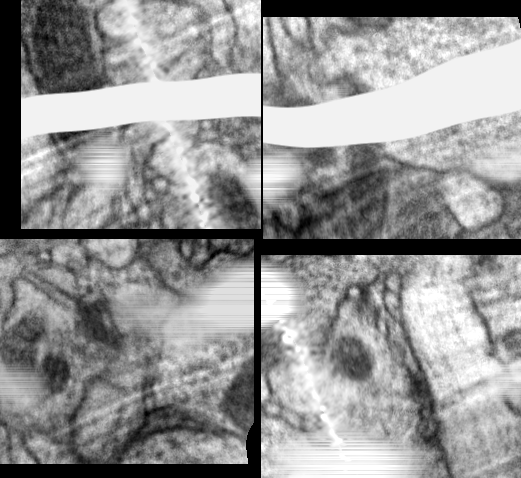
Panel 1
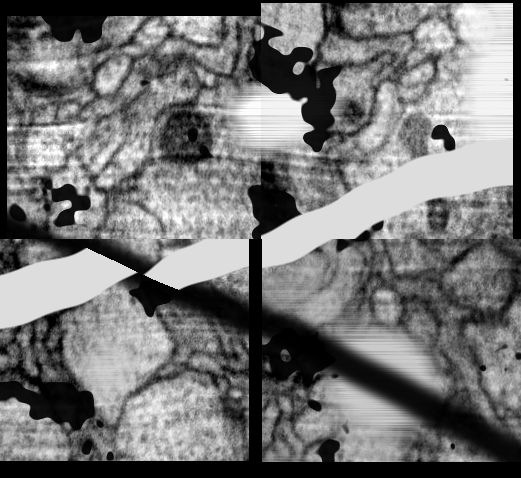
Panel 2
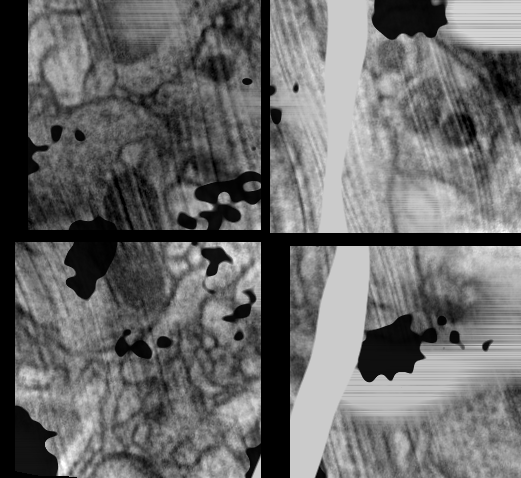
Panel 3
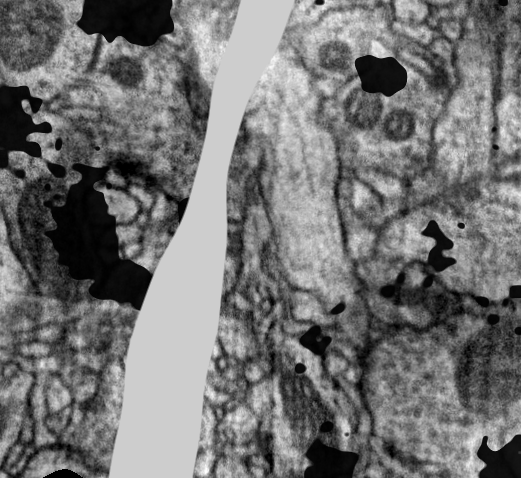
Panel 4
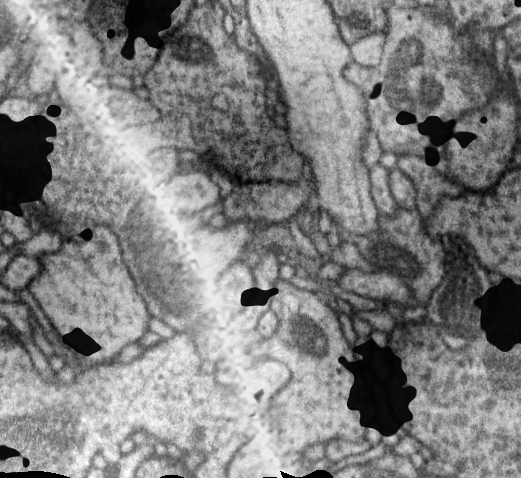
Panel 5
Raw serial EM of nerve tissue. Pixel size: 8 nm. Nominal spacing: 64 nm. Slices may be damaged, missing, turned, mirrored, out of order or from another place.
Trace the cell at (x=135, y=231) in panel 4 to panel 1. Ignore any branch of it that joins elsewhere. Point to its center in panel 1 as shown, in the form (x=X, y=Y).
(x=121, y=53)

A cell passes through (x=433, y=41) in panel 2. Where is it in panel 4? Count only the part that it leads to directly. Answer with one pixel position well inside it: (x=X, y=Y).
(x=409, y=8)

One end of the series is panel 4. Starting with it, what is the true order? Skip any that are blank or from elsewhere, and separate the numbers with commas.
4, 3, 1, 5, 2

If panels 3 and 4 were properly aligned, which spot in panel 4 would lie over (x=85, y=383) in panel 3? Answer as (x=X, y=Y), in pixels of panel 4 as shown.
(x=9, y=377)

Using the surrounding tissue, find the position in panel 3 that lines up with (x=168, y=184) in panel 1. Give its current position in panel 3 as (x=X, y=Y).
(x=216, y=345)

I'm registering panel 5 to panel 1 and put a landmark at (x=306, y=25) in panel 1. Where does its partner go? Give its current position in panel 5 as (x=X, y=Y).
(x=409, y=185)

